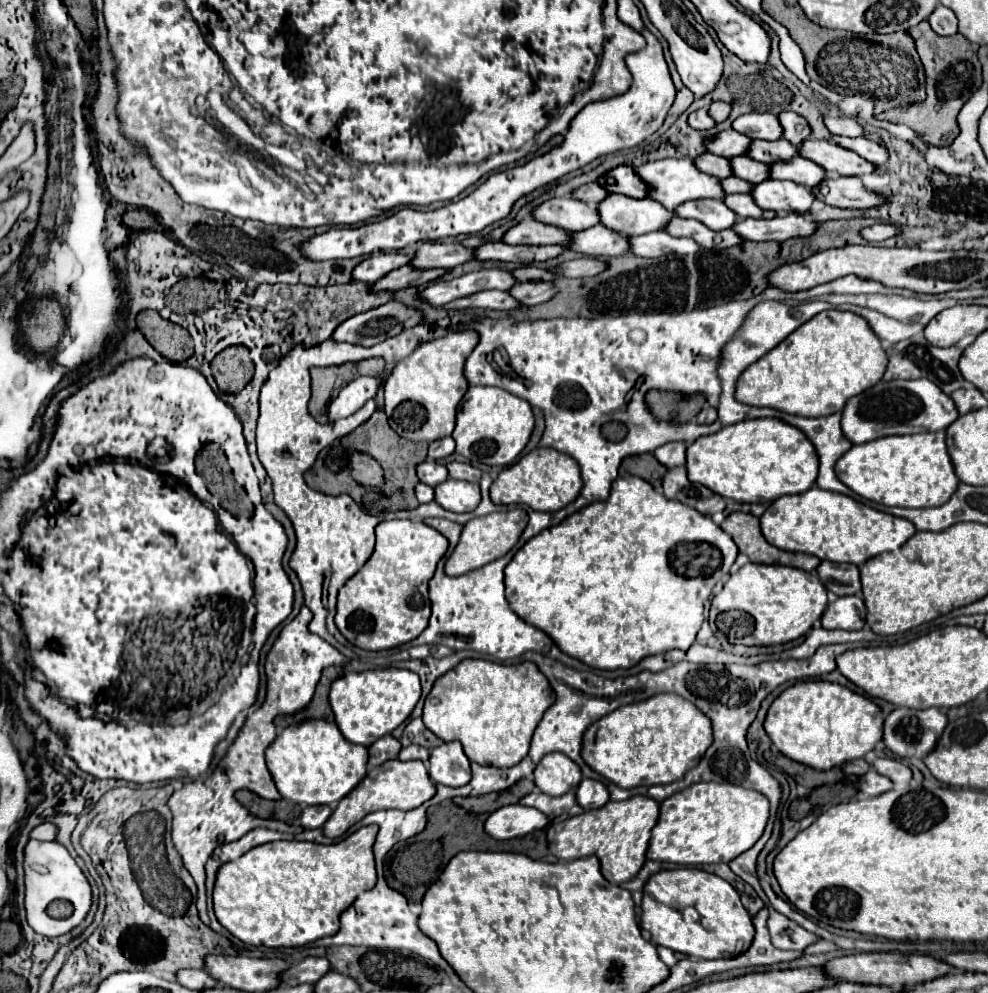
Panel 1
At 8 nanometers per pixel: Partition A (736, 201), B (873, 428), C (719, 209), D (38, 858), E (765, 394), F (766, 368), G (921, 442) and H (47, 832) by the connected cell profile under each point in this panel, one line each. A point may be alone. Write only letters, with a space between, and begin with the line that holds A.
A
B
C
D
E F
G
H

